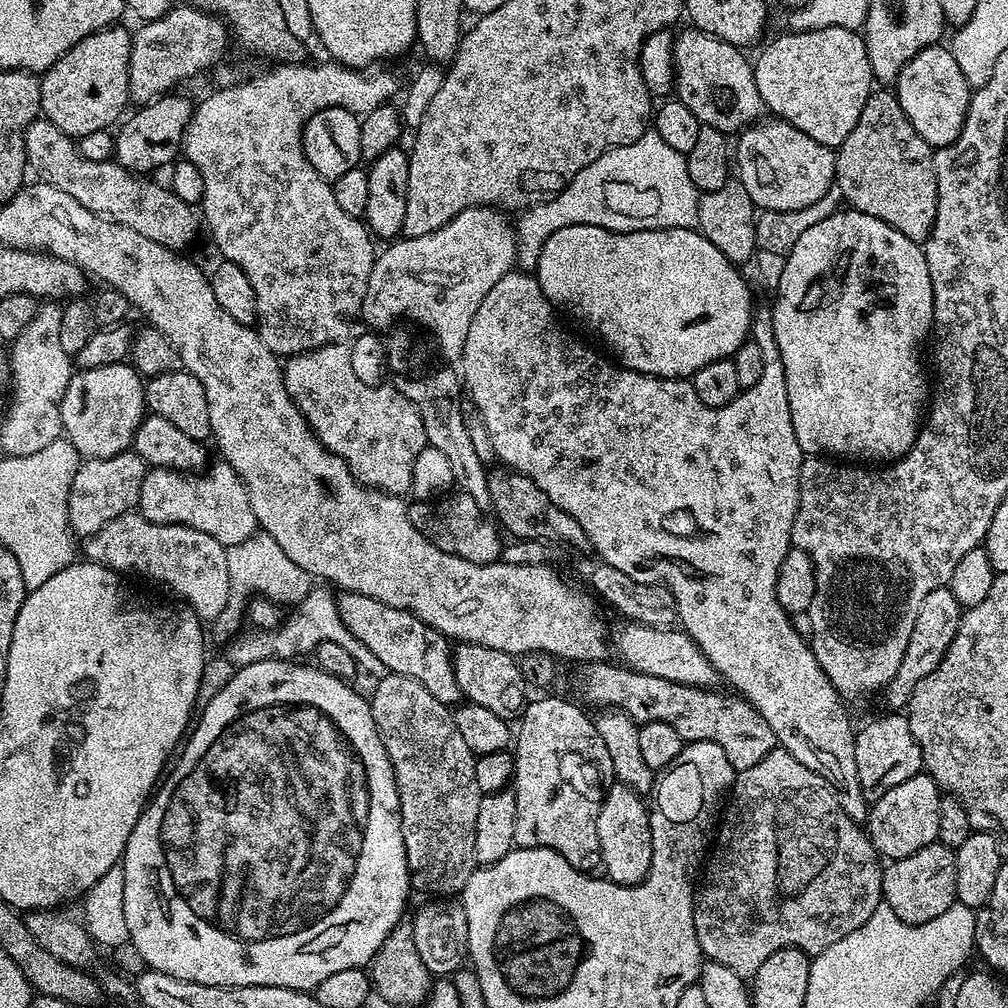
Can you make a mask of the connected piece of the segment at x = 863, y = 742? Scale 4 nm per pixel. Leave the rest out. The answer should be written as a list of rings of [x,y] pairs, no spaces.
[[[888,715],[892,716],[880,716],[856,732],[854,762],[858,762],[858,782],[862,786],[862,794],[870,802],[882,798],[886,790],[906,782],[906,778],[917,776],[924,766],[918,742],[914,742],[914,734],[910,734],[907,715]]]

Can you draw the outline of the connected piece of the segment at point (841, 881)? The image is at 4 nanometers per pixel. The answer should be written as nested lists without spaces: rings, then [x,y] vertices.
[[[779,746],[770,754],[766,754],[766,758],[758,762],[758,766],[750,766],[750,770],[735,773],[732,787],[726,796],[726,807],[723,809],[722,819],[719,821],[718,831],[714,836],[714,847],[707,857],[703,872],[704,881],[701,884],[699,881],[692,901],[694,930],[698,934],[698,946],[707,959],[722,962],[722,966],[730,966],[734,974],[745,978],[751,978],[758,970],[758,966],[762,966],[762,962],[766,962],[766,958],[770,958],[770,954],[778,950],[797,948],[807,952],[809,957],[814,957],[822,950],[826,950],[826,946],[834,946],[834,942],[846,938],[846,934],[854,934],[854,930],[858,930],[858,926],[862,926],[862,922],[866,922],[866,918],[874,914],[884,894],[882,860],[876,847],[868,840],[867,831],[861,825],[855,824],[846,814],[846,810],[842,810],[836,797],[836,789],[832,785],[827,784],[818,774],[814,774],[814,770],[802,766],[798,758],[794,758],[785,748]]]

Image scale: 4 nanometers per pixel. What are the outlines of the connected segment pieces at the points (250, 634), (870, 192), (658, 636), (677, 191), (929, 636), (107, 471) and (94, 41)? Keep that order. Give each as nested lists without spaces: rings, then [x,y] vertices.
[[[320,586],[313,587],[302,602],[296,604],[285,617],[284,623],[272,631],[246,630],[234,636],[225,647],[225,655],[232,664],[244,667],[258,661],[273,659],[293,659],[298,652],[311,653],[324,641],[336,642],[346,646],[357,665],[364,671],[379,673],[382,670],[381,663],[374,654],[357,642],[349,632],[349,628],[342,622],[341,614],[337,610],[335,595]]]
[[[873,91],[862,106],[858,126],[846,134],[846,142],[835,153],[834,183],[841,188],[843,203],[851,211],[870,214],[923,245],[932,232],[938,202],[934,149],[910,126],[895,91]]]
[[[631,622],[625,623],[624,626],[625,628],[616,632],[616,652],[624,659],[621,660],[623,667],[695,688],[712,688],[717,683],[714,666],[705,658],[704,651],[690,639],[687,632],[672,628],[651,628],[645,624]]]
[[[654,130],[643,132],[637,140],[626,146],[609,148],[602,155],[590,162],[564,189],[551,198],[541,199],[520,221],[515,221],[516,229],[516,264],[521,269],[535,269],[536,259],[540,256],[542,246],[554,230],[562,230],[562,226],[571,224],[589,224],[602,226],[611,232],[641,232],[651,228],[696,228],[698,225],[698,202],[700,193],[694,182],[690,182],[690,174],[686,171],[685,153],[673,150],[667,142]]]
[[[947,586],[930,590],[930,594],[922,598],[922,606],[918,606],[918,618],[914,618],[914,634],[910,634],[902,666],[898,666],[898,674],[894,674],[886,689],[888,704],[892,707],[889,709],[903,709],[907,705],[913,686],[922,682],[922,678],[926,678],[926,674],[930,674],[930,670],[934,670],[938,662],[942,662],[946,650],[950,650],[950,642],[954,642],[954,634],[958,634],[961,615],[958,598],[954,598]]]
[[[135,450],[114,454],[114,458],[85,459],[70,482],[68,526],[77,537],[98,534],[106,522],[133,511],[142,494],[142,478],[146,471],[144,460]]]
[[[120,27],[103,28],[82,38],[82,42],[75,44],[40,76],[43,119],[58,126],[67,136],[79,138],[94,134],[94,130],[111,129],[125,115],[124,107],[129,107],[128,63],[132,32]]]

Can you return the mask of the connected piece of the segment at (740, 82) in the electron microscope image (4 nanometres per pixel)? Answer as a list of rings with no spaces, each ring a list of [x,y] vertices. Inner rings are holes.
[[[688,26],[685,32],[677,31],[672,44],[675,99],[683,102],[701,124],[714,126],[719,132],[739,134],[751,128],[766,109],[762,94],[758,94],[758,82],[754,82],[753,61],[744,56],[747,55],[733,44],[695,26]]]

